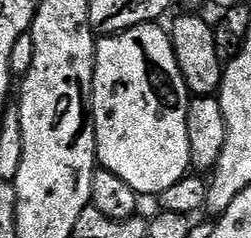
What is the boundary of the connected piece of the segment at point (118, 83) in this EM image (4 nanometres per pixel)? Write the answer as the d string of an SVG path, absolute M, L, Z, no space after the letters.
M159 22L143 23L129 31L123 31L120 35L103 36L95 44L96 46L96 64L93 67L93 87L91 114L93 119L93 127L96 130L96 161L103 170L115 173L117 177L122 177L122 181L126 181L126 185L130 185L130 189L134 189L137 195L141 197L159 197L166 189L170 189L170 185L178 185L178 181L182 181L185 175L189 174L192 167L192 158L190 157L190 137L186 133L186 117L188 116L188 105L190 102L190 92L186 81L182 77L182 69L178 69L178 61L176 54L172 48L172 37L167 30L160 28Z

